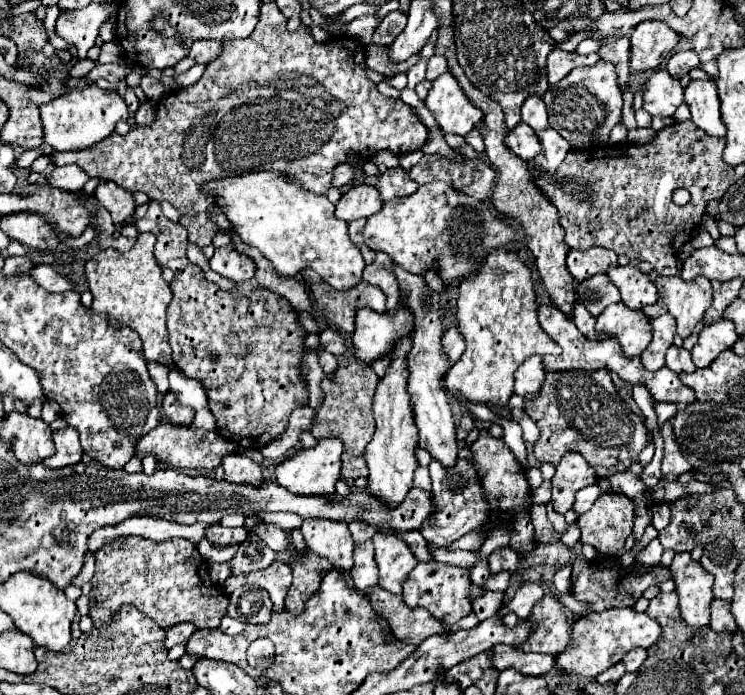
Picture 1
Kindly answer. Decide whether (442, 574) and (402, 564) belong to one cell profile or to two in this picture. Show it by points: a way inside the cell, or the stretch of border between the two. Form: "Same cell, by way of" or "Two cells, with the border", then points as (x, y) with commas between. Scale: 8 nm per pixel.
Two cells, with the border (402, 595), (403, 583), (405, 582), (405, 579), (408, 579), (408, 576), (411, 574), (411, 571), (418, 565), (418, 563)

